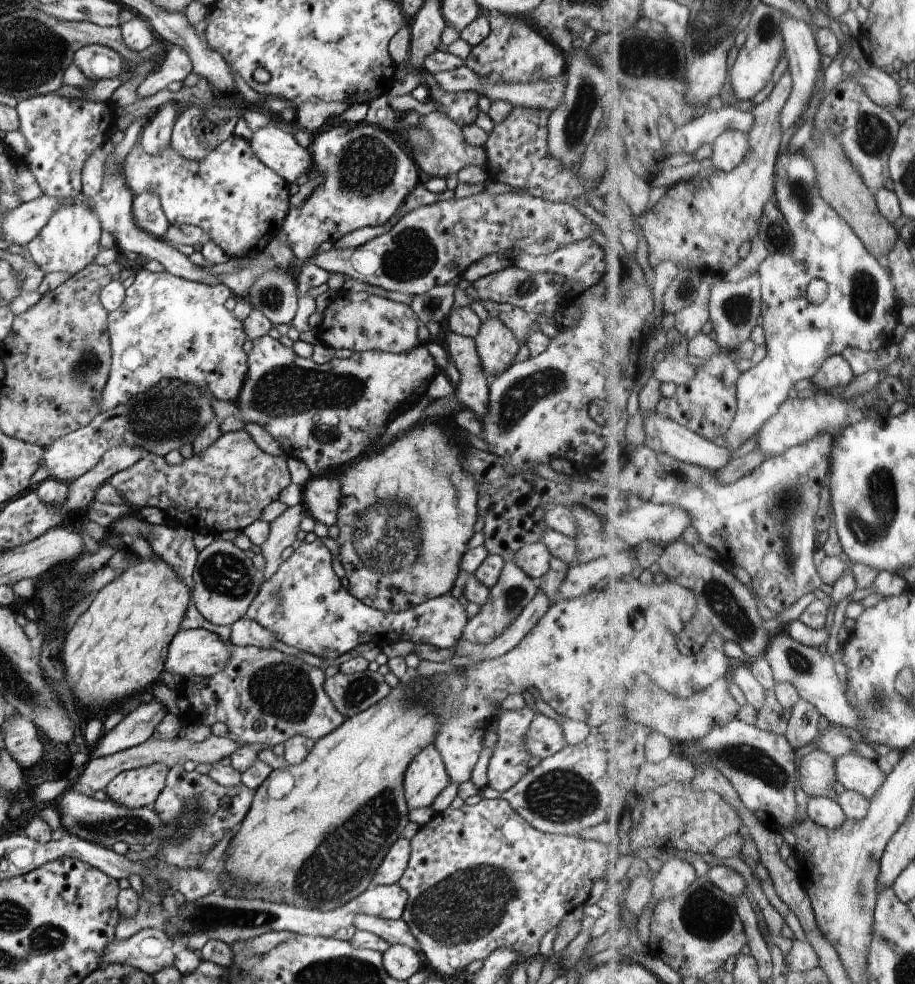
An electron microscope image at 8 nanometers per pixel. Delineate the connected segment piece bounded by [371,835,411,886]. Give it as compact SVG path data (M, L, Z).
M403 835L394 841L374 875L372 886L391 885L399 882L411 857L411 840Z

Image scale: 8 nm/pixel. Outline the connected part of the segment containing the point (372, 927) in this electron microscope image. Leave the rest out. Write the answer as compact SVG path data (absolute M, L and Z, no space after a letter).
M357 914L355 927L357 930L374 933L382 940L388 941L391 945L409 946L412 950L422 955L420 943L401 918L383 919L374 915Z

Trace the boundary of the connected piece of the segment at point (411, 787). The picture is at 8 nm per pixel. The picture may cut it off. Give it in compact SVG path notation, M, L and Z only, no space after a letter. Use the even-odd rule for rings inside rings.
M430 743L410 761L403 787L410 809L427 807L446 787L452 786L444 759L434 743Z

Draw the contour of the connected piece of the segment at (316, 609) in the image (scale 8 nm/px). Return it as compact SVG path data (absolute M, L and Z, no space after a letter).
M317 538L310 543L303 541L288 559L280 563L278 570L260 585L258 594L250 603L246 616L274 632L278 641L331 662L360 644L371 644L382 649L395 642L409 644L417 642L417 644L430 644L436 648L454 648L462 638L469 618L464 606L450 593L428 599L418 606L403 611L381 611L359 601L342 586L341 578L332 569L333 556L321 539Z

